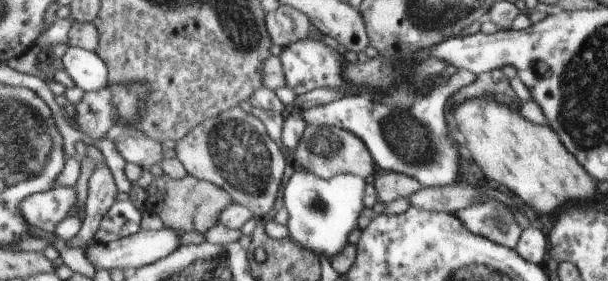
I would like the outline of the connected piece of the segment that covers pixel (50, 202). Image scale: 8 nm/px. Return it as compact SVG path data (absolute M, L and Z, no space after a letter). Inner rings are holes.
M57 186L26 198L21 204L20 212L33 227L44 232L56 232L58 224L70 215L76 202L78 196L75 187Z

